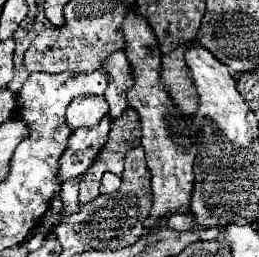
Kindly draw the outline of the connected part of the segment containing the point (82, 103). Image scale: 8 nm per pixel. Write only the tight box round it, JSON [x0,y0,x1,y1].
[67,94,109,130]

